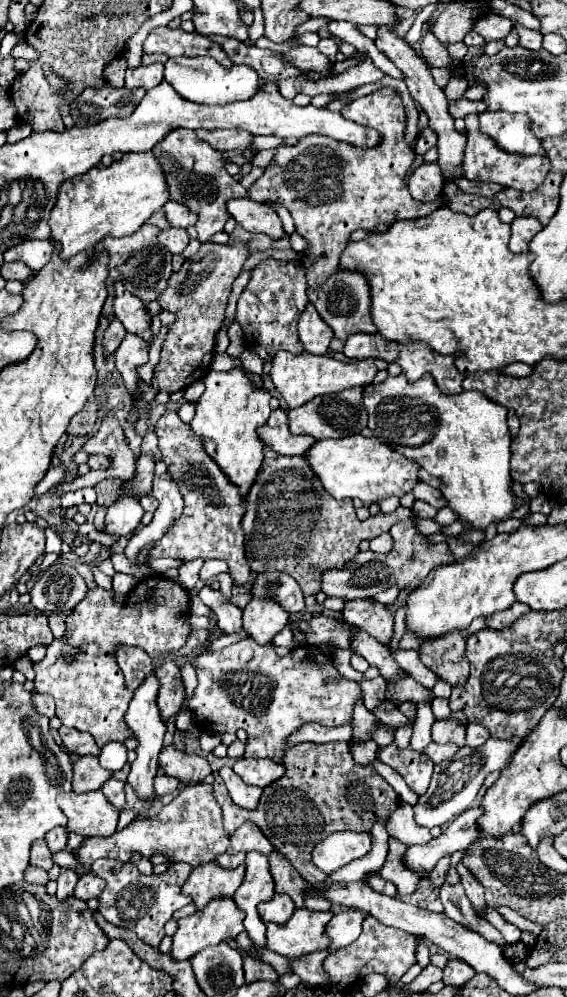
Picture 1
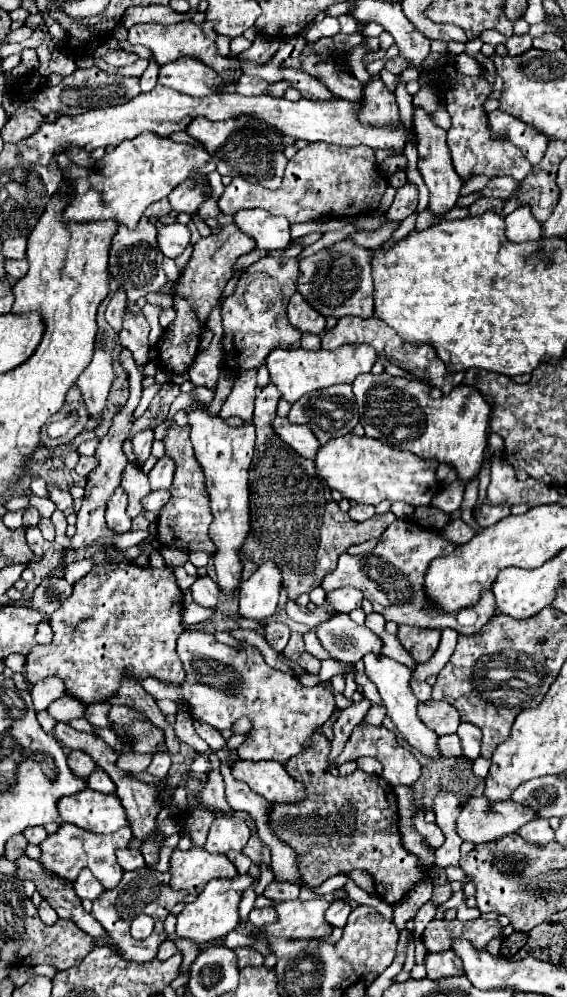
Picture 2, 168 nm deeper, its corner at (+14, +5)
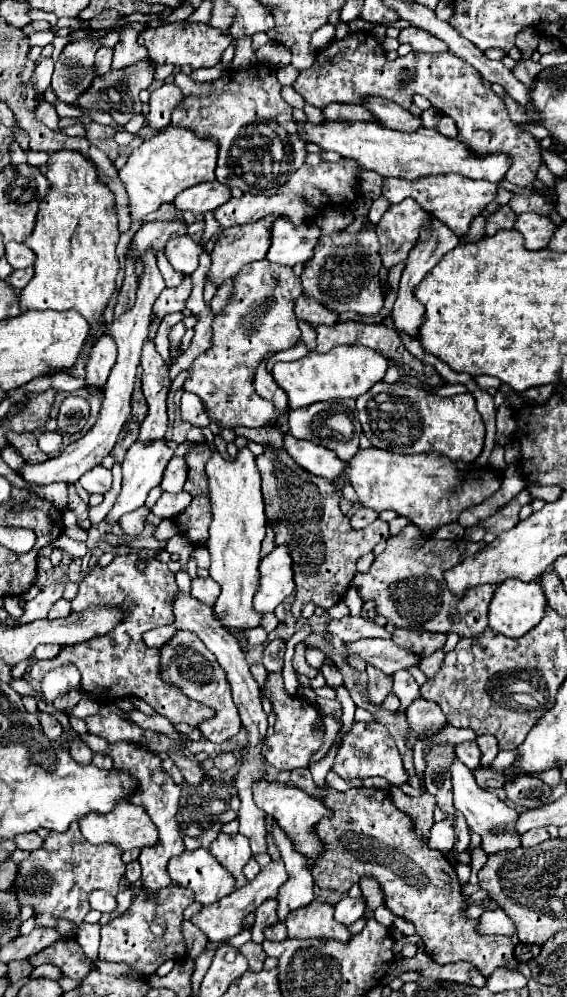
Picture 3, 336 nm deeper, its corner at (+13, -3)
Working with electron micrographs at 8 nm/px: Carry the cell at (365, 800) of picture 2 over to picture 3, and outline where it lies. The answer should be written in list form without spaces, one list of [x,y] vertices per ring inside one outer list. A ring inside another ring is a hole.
[[[309,768],[291,770],[291,782],[309,796],[319,798],[333,812],[333,816],[321,818],[315,824],[315,834],[325,848],[313,862],[313,880],[321,890],[347,892],[359,878],[371,876],[379,880],[383,888],[385,906],[395,916],[403,916],[415,924],[427,954],[435,958],[437,964],[463,960],[473,964],[483,976],[489,976],[497,966],[519,966],[513,958],[513,942],[509,936],[491,938],[475,932],[475,920],[463,916],[465,904],[453,866],[439,850],[431,850],[427,842],[415,836],[413,822],[393,806],[387,790],[369,790],[361,786],[337,792],[331,786],[319,788]]]

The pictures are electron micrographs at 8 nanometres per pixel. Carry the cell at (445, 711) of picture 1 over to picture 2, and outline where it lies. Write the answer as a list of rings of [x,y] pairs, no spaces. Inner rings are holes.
[[[410,678],[410,688],[412,688],[414,696],[416,696],[420,702],[430,700],[430,690],[432,690],[432,688],[430,688],[426,682],[418,682],[418,680]]]

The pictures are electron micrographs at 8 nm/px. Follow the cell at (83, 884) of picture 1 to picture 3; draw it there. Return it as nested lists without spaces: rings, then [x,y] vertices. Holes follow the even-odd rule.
[[[93,890],[89,894],[89,904],[93,910],[99,910],[99,912],[111,912],[117,906],[115,898],[109,896],[105,890]]]

